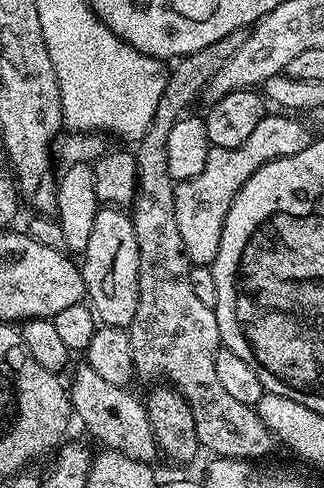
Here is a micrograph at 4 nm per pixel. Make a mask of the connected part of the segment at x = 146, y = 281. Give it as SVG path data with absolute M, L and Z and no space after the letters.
M241 27L228 37L220 37L220 41L212 41L212 45L204 45L204 49L196 49L196 53L181 56L169 68L164 85L164 97L160 97L160 105L156 105L156 113L152 117L152 125L148 133L133 148L132 154L138 166L138 190L132 204L132 218L136 245L140 249L140 297L136 305L136 317L132 317L128 328L130 344L132 345L132 361L134 374L140 380L153 384L155 381L165 381L174 390L179 391L188 401L192 409L192 417L196 421L196 437L203 448L211 452L211 456L219 459L245 459L247 461L262 461L262 458L276 447L274 435L264 425L257 410L248 405L240 405L224 390L216 373L216 353L222 347L220 329L216 321L214 308L204 305L196 298L190 280L191 262L184 249L184 241L180 241L180 229L176 225L176 197L174 184L176 180L168 173L168 133L172 133L172 125L191 110L190 105L197 95L205 92L208 81L220 73L238 50L244 46L248 31Z

